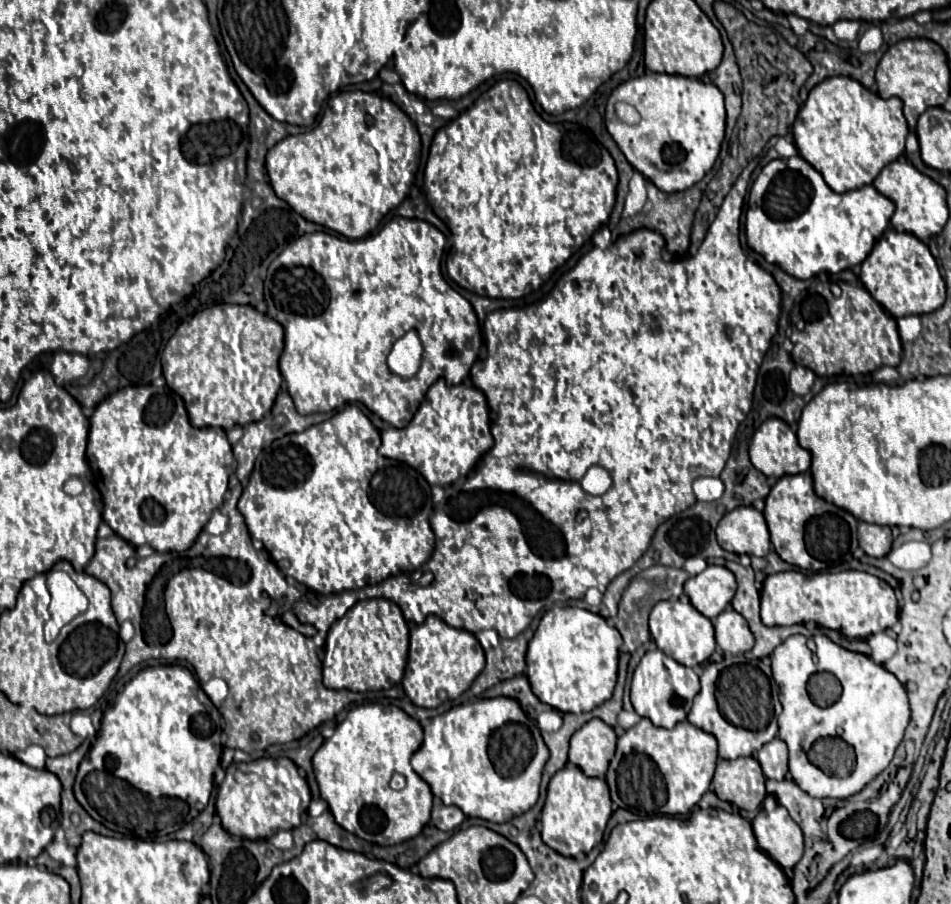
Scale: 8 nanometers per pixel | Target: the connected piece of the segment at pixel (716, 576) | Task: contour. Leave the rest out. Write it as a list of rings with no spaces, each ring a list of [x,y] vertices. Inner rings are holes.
[[[708,566],[698,576],[686,580],[684,592],[692,606],[706,618],[716,618],[736,592],[736,578],[724,566]]]

